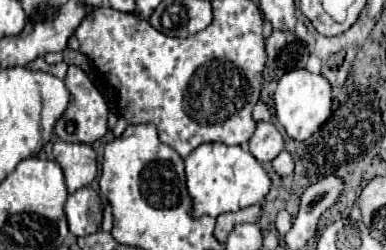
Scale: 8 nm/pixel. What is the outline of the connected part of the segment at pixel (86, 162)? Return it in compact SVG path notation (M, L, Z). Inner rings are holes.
M55 141L53 155L63 169L69 193L91 185L97 175L97 153L87 143Z

